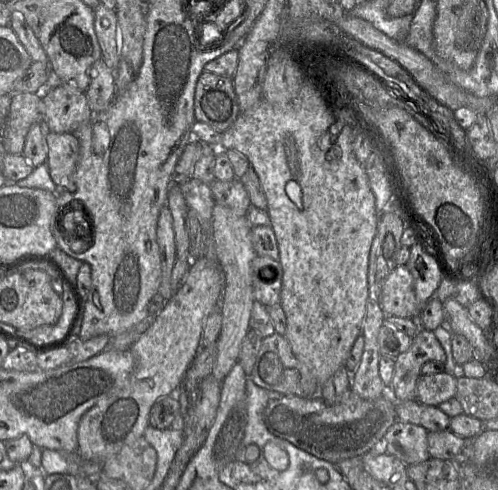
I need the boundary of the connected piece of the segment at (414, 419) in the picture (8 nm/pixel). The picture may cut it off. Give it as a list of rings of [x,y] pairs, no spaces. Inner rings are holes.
[[[413,399],[395,402],[395,410],[398,421],[421,426],[428,432],[449,429],[451,418],[439,407],[424,405]]]

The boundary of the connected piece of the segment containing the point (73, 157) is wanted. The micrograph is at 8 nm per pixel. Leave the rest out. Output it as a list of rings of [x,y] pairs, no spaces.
[[[46,133],[46,164],[52,181],[60,189],[74,192],[79,142],[73,133]]]

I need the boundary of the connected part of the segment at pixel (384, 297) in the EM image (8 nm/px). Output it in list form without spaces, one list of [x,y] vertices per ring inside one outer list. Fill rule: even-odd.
[[[396,266],[382,283],[381,305],[385,315],[402,318],[420,316],[415,281],[406,266]]]

